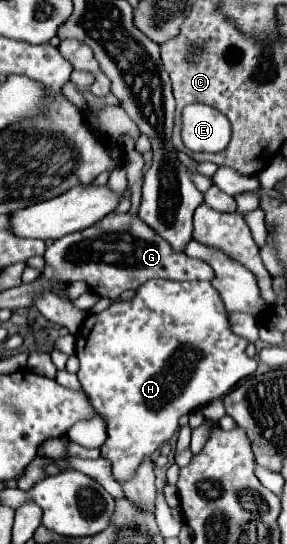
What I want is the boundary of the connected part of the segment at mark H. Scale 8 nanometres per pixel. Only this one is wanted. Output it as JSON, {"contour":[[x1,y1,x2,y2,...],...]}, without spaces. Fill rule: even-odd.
{"contour":[[151,279,137,289,131,301,115,301,99,315,91,313,81,323,75,339,81,361,77,377,93,409,105,421,107,439,99,451,111,463,111,473,117,483,129,481,137,467,175,435,183,415,201,409,211,399,227,395,243,377,257,369,257,359,245,353,249,341,231,331,223,299,209,281,179,283]]}

